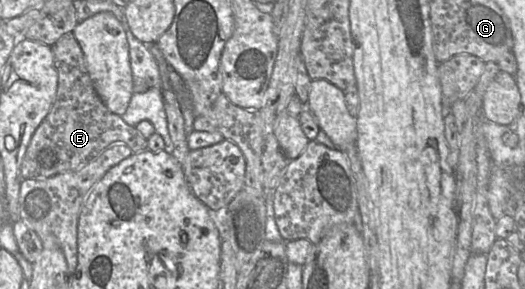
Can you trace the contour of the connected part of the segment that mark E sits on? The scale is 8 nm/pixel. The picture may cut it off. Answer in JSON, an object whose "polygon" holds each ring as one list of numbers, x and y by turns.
{"polygon":[[68,32,64,34,53,46,51,46,52,52,54,54,54,61,55,61,55,67,58,71,58,90,55,102,49,112,49,114,45,117,45,119,42,121,42,123,39,125,39,127,34,132,30,143,28,145,28,148,26,150,25,156,23,158,23,161,21,163,20,167,20,175,22,179,44,179,48,178,63,172,68,171,74,171,77,170,94,159,96,159,106,148,109,146,115,144,115,143,125,143,127,144,130,149,133,151,133,153,139,153,143,151,148,150,148,140,136,129,134,126,128,125,122,118,122,116,112,113,104,104,100,96,98,95,94,84,92,82,92,79,89,75,89,72,87,70,87,66,85,63,85,58,83,51,80,47,80,44,78,43,77,39,75,38,73,32]]}

